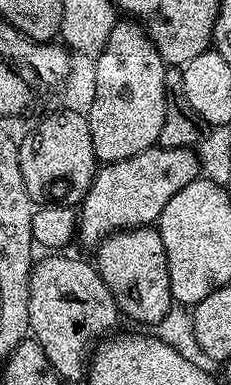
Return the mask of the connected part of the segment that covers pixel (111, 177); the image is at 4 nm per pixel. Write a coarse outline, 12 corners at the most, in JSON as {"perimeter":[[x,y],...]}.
{"perimeter":[[158,144],[100,165],[77,238],[158,223],[200,177],[194,149]]}

